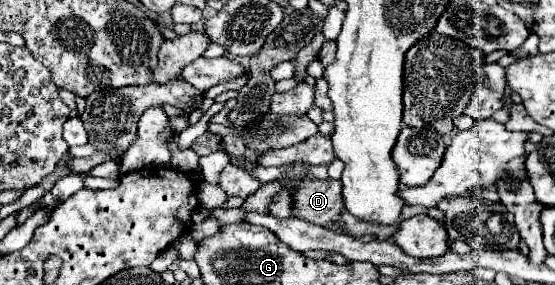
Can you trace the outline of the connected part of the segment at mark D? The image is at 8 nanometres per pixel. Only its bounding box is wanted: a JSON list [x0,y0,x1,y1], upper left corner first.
[293,176,345,224]

